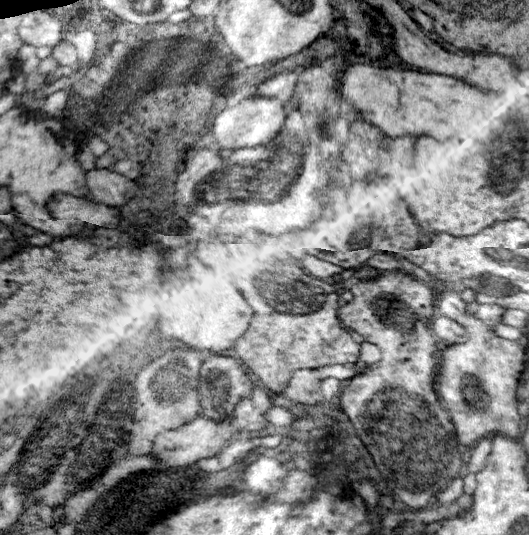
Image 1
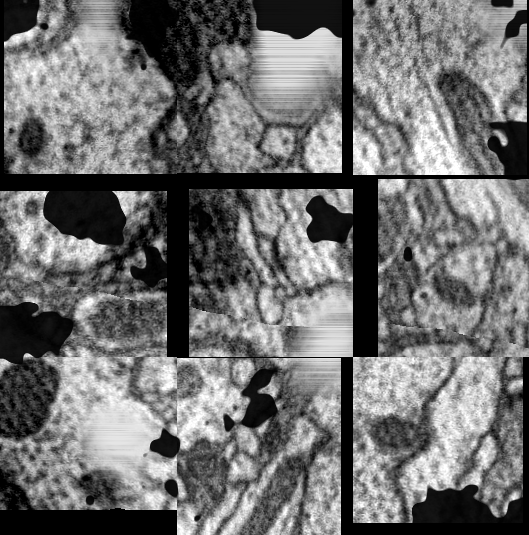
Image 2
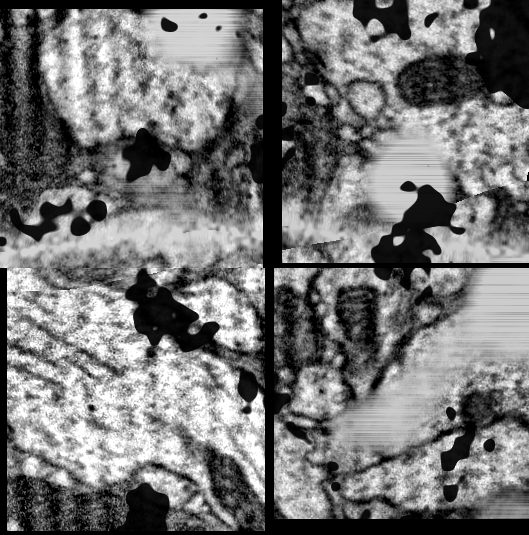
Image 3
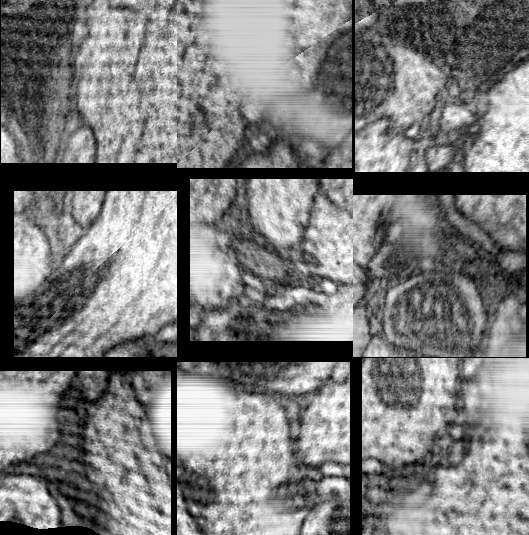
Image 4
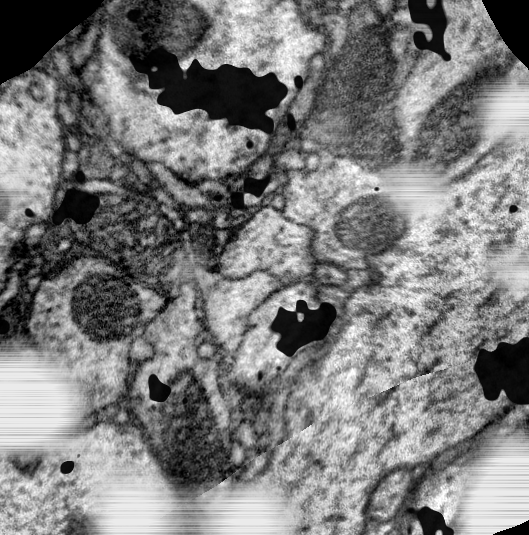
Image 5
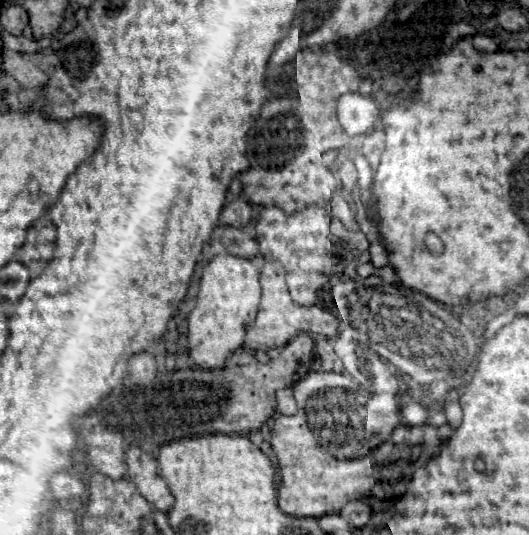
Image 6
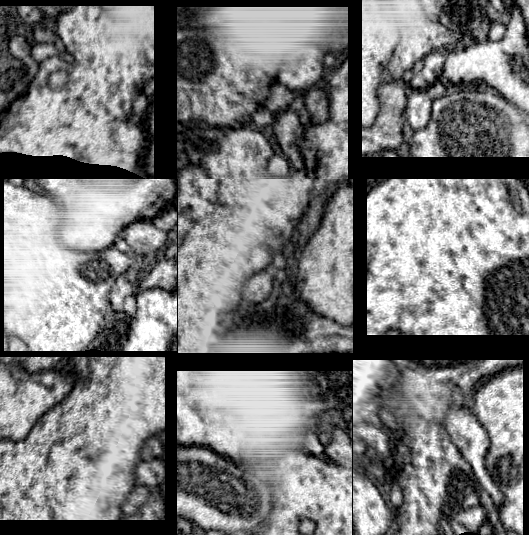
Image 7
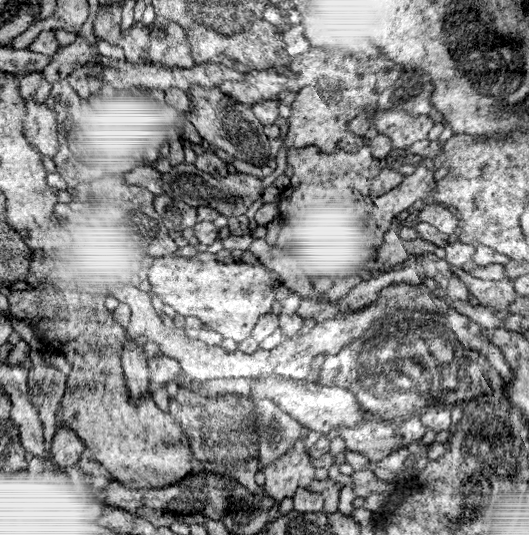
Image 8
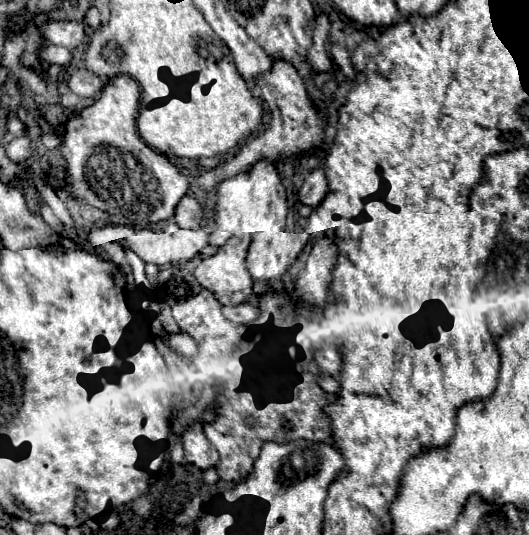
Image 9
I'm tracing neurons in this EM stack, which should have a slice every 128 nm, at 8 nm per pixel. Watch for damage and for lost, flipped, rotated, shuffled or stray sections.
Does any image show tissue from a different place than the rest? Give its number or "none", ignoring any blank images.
8

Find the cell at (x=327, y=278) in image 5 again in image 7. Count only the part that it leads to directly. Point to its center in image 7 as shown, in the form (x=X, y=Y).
(x=152, y=473)

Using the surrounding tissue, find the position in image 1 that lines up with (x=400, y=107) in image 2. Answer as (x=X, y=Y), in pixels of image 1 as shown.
(x=191, y=256)

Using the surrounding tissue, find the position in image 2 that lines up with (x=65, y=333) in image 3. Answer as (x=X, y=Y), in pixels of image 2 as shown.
(x=388, y=43)

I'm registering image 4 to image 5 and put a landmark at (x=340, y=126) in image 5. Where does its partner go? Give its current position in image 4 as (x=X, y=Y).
(x=463, y=56)

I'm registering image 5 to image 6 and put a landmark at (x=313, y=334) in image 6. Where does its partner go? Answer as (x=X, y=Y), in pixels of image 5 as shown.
(x=194, y=290)

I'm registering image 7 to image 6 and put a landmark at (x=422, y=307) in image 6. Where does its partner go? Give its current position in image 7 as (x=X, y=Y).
(x=201, y=452)

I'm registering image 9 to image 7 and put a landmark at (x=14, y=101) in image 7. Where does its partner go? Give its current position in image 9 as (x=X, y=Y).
(x=11, y=68)

